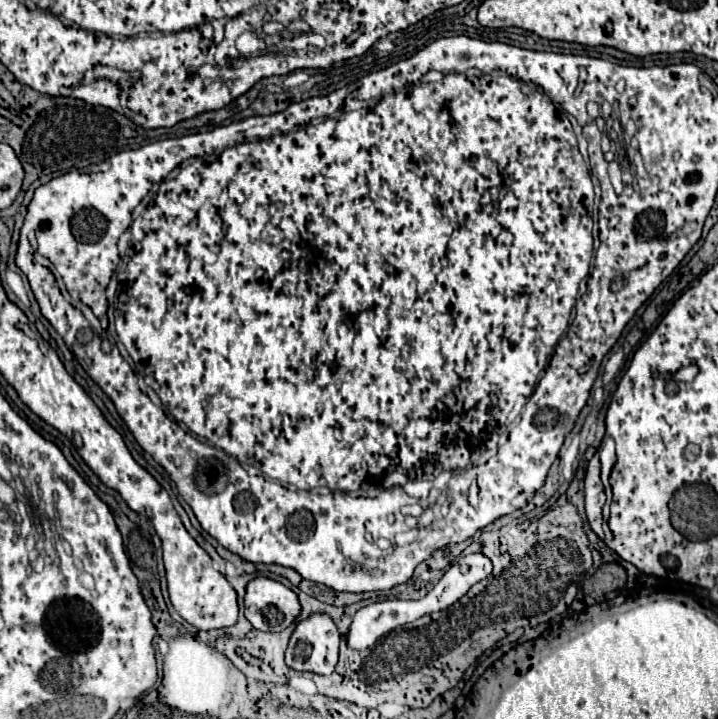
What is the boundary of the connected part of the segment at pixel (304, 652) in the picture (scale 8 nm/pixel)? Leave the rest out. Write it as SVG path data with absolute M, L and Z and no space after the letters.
M311 614L299 622L287 652L285 664L297 672L329 676L337 666L339 632L327 614Z

